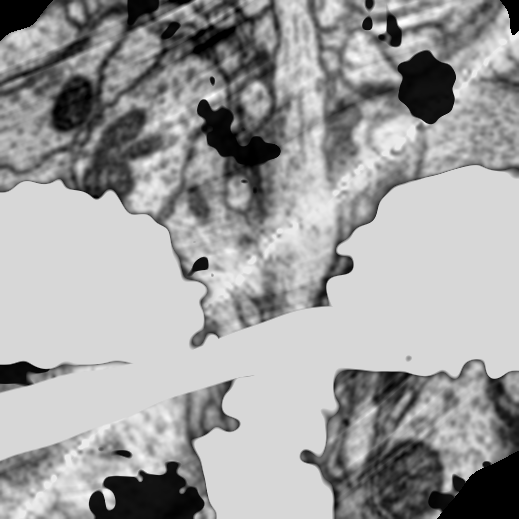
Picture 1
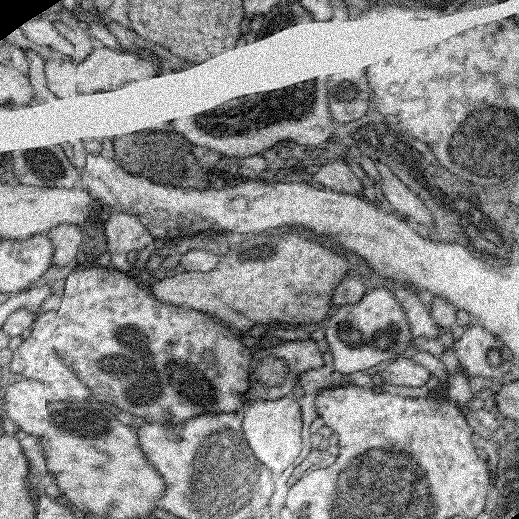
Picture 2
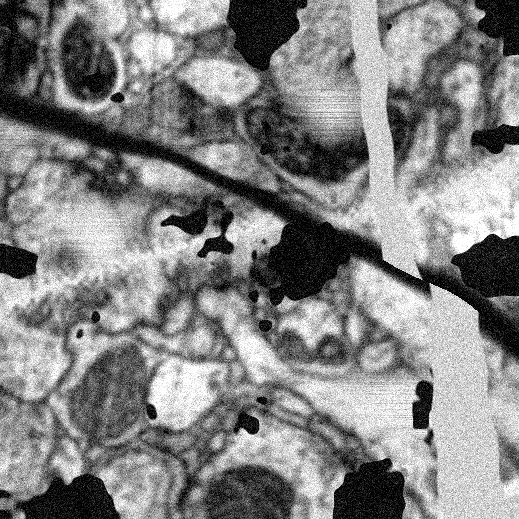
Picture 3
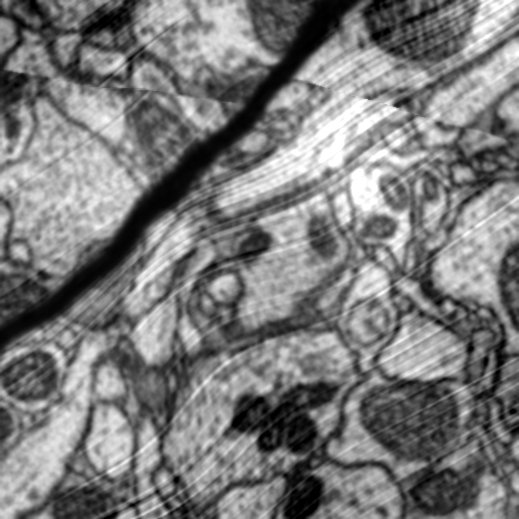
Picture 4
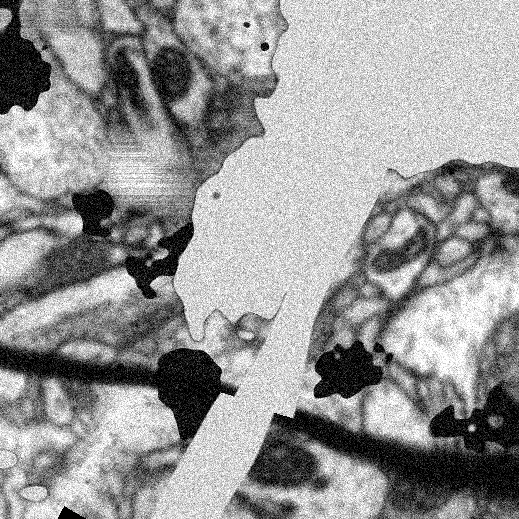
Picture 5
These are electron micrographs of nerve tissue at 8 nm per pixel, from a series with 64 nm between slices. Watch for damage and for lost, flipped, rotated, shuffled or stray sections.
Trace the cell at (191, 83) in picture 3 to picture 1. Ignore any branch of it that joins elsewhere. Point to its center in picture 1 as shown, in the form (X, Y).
(364, 66)

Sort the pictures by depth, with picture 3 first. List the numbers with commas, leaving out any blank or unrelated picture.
3, 4, 2, 5, 1

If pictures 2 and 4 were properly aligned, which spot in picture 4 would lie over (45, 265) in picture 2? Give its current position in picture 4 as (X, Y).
(123, 422)

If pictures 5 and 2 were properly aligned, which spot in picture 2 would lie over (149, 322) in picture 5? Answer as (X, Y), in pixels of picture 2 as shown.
(177, 235)

